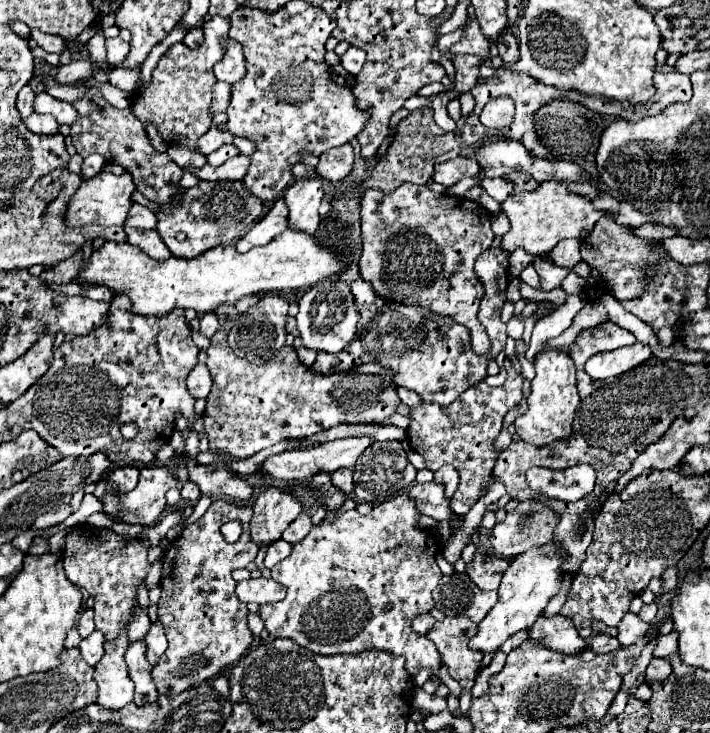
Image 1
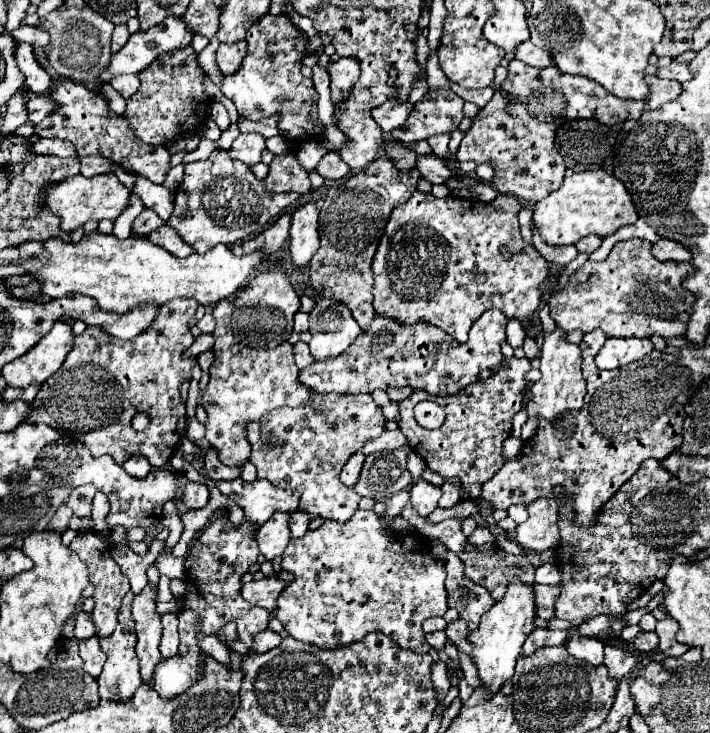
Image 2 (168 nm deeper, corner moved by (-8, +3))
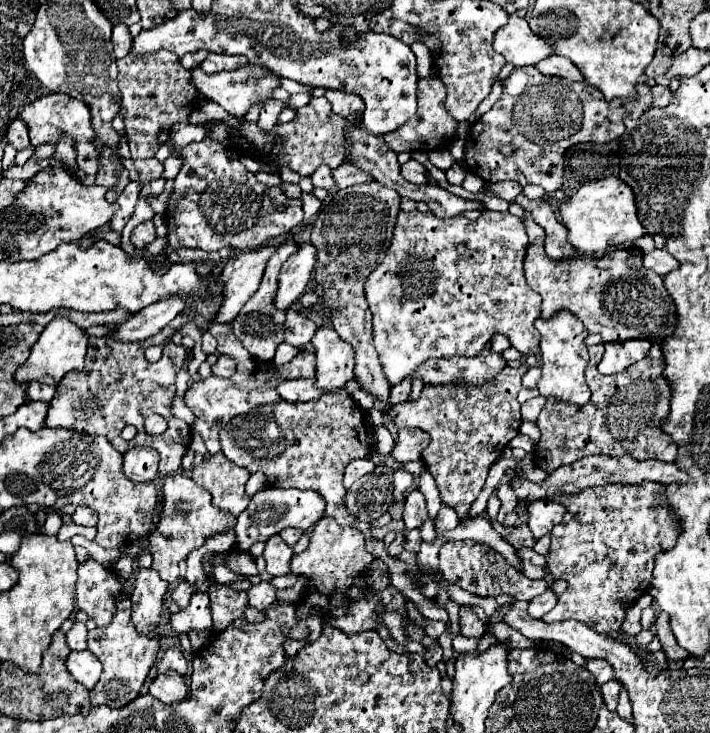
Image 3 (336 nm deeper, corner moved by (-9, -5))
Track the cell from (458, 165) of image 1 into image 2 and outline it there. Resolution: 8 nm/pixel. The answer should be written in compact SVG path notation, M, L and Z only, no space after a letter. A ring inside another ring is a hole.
M426 155L426 157L418 157L416 159L416 169L420 171L420 175L424 179L428 179L430 183L444 183L446 179L452 179L452 171L444 165L442 159L434 157L434 155Z

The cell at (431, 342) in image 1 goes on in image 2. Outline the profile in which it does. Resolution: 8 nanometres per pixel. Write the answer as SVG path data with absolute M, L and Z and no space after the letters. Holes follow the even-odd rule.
M498 309L484 313L470 329L470 339L460 345L432 325L400 325L386 317L374 317L368 333L362 333L338 359L316 361L300 369L298 381L316 393L372 393L374 389L412 387L432 395L452 395L470 383L488 379L502 363L500 345L506 339L508 319Z

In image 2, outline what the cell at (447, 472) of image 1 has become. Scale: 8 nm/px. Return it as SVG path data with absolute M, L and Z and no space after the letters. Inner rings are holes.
M446 481L442 485L442 497L438 501L438 507L450 509L460 501L460 483L458 481Z

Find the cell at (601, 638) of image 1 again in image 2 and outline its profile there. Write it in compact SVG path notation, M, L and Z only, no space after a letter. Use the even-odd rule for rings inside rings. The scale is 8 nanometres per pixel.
M608 645L604 665L608 669L608 675L620 683L620 679L634 669L636 661L632 661L632 653L624 653L624 649L616 649Z

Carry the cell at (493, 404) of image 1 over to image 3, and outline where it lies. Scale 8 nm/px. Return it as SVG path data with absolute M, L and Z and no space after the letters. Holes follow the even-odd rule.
M505 367L493 381L469 389L455 385L425 387L417 401L399 403L389 409L389 417L393 417L397 429L423 429L429 433L431 443L421 453L421 461L435 477L441 501L453 507L461 521L467 519L469 505L481 493L491 465L505 445L519 433L521 405L517 393L527 369L529 367Z

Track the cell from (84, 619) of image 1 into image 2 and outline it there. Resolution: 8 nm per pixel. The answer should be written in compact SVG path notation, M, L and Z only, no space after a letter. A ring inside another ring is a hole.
M76 613L76 627L74 627L74 637L76 639L90 639L96 635L96 627L92 625L92 617L88 613Z

